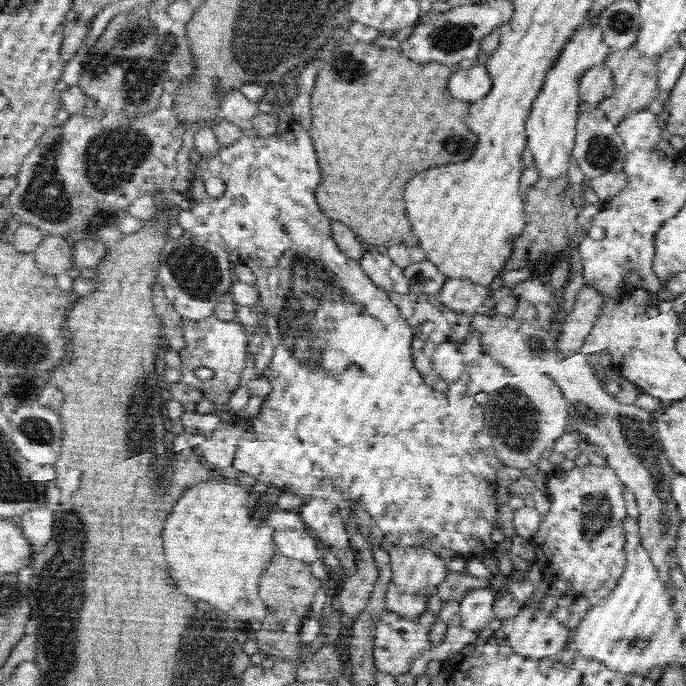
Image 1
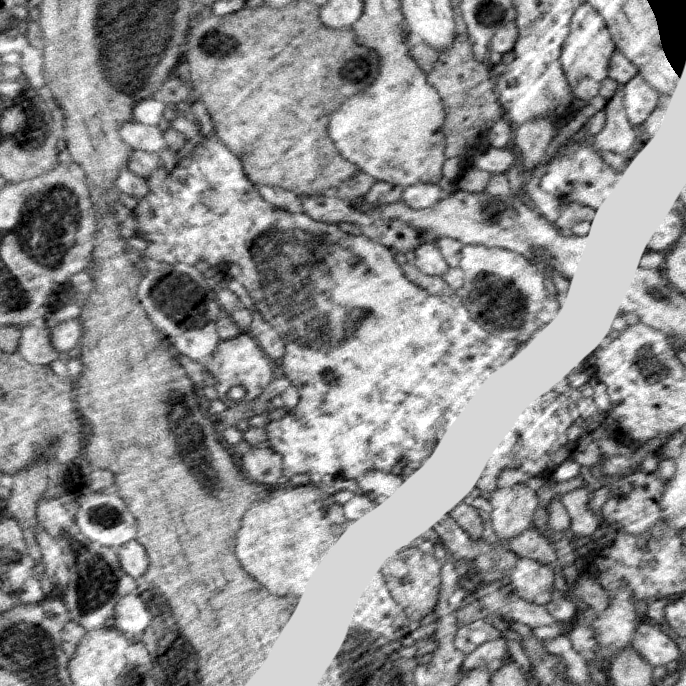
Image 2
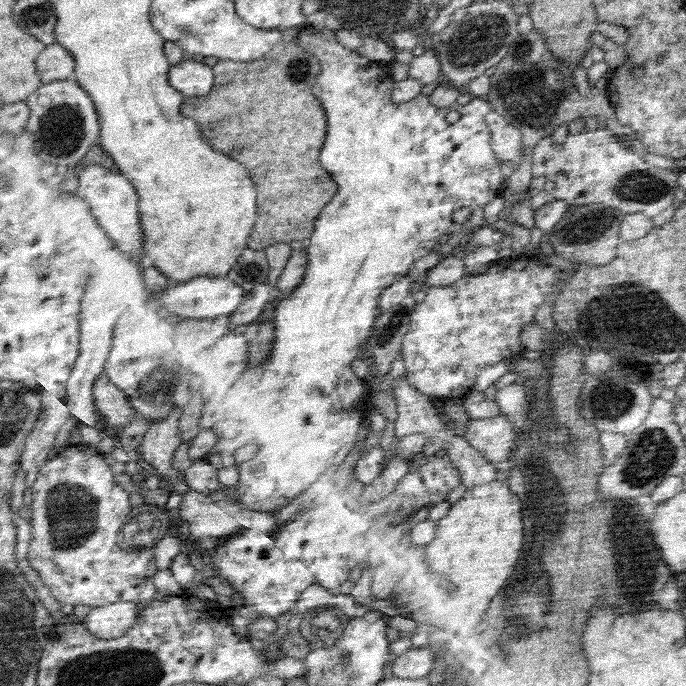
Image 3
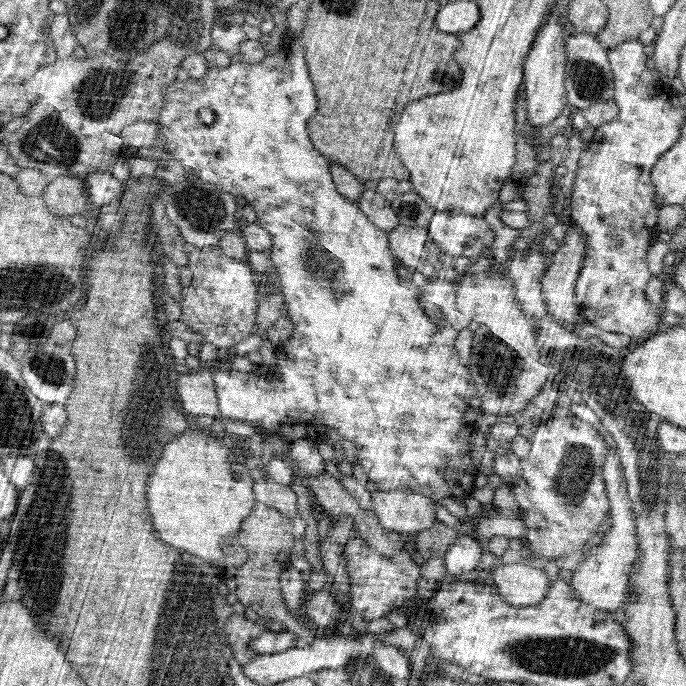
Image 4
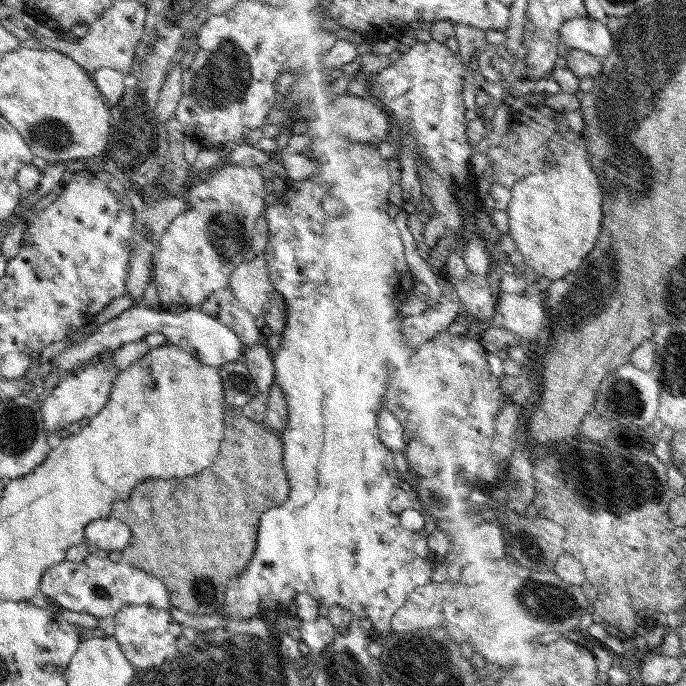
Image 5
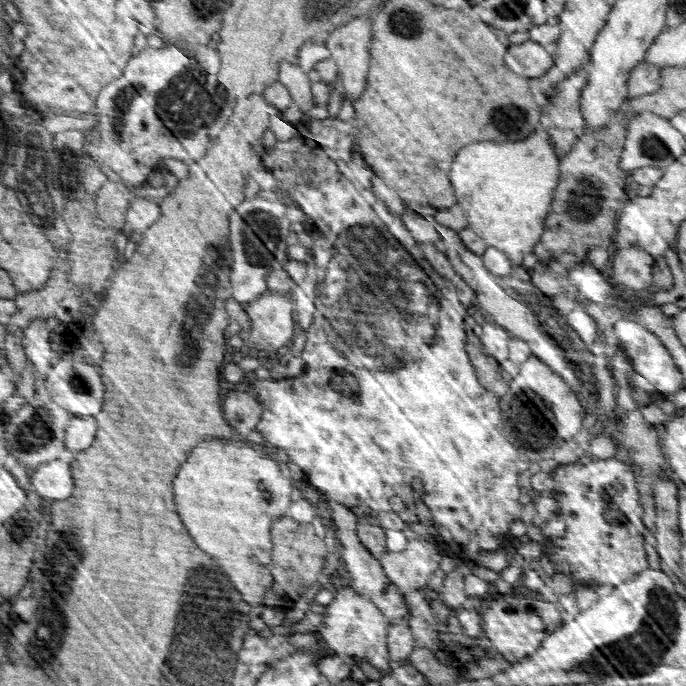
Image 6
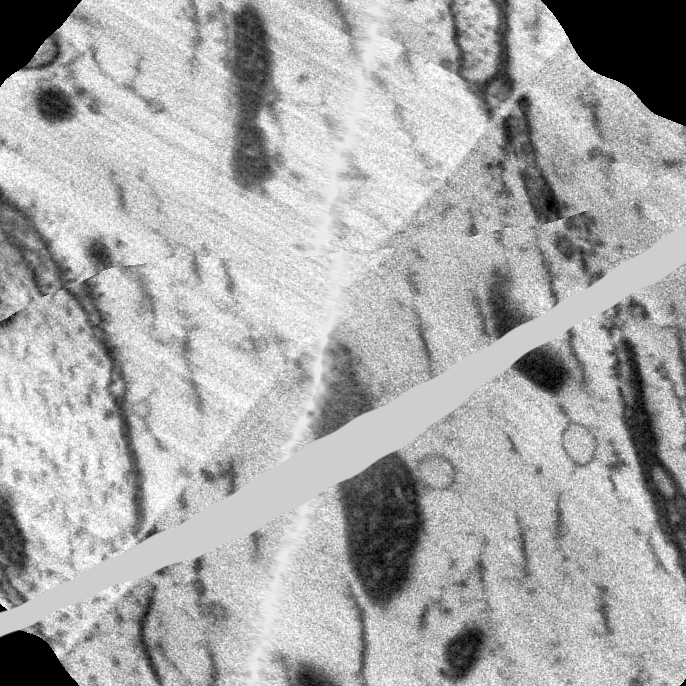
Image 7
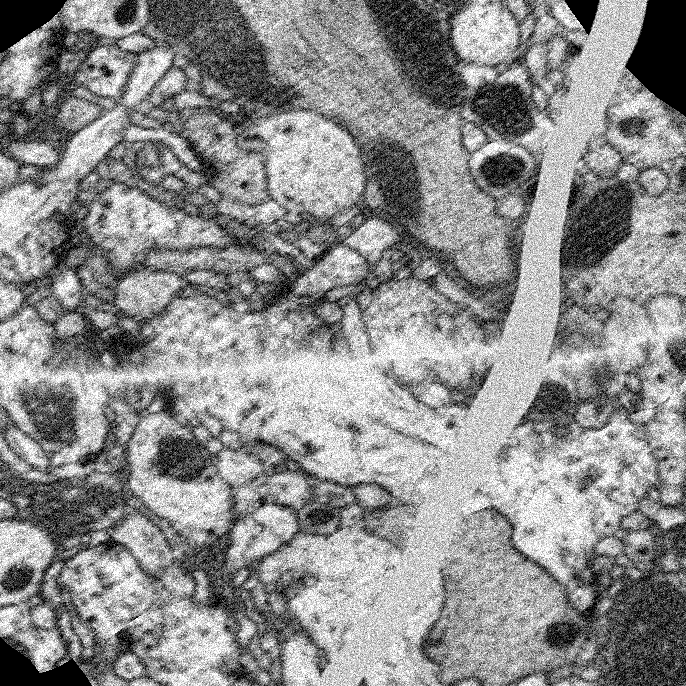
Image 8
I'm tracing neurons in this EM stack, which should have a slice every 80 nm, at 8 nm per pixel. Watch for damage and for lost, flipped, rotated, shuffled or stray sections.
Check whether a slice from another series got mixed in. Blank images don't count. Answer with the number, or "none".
7

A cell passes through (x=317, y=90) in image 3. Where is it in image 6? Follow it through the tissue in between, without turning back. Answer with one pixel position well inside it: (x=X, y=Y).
(x=388, y=396)

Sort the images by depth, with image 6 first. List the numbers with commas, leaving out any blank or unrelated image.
6, 2, 1, 4, 8, 5, 3

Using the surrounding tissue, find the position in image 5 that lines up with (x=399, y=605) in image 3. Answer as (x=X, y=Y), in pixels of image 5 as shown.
(x=524, y=115)

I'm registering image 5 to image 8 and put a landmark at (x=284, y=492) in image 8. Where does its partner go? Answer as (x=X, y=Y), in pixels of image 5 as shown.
(x=243, y=342)

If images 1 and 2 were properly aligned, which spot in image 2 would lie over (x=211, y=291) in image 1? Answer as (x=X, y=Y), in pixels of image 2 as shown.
(x=203, y=313)

